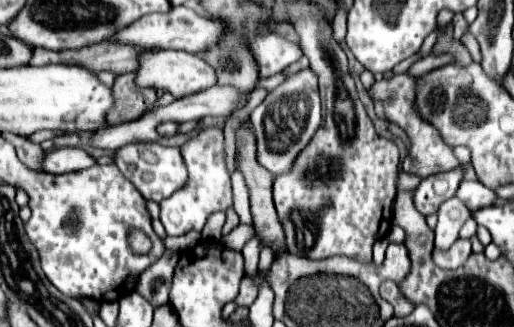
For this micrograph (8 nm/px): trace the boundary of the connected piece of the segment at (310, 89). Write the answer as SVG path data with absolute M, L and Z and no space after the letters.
M304 68L292 74L290 78L286 78L286 82L274 88L274 92L268 92L266 100L250 114L250 122L258 144L258 162L274 176L290 170L298 152L306 148L306 144L312 140L314 132L320 126L320 120L322 114L320 114L320 96L318 96L318 76L310 68Z

